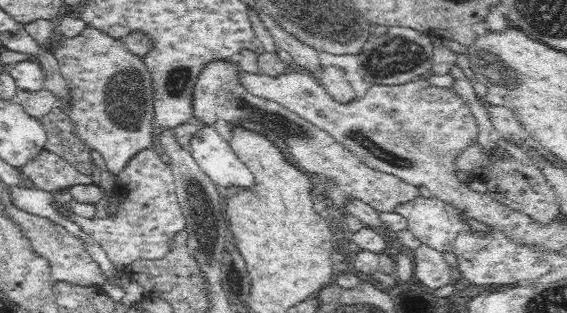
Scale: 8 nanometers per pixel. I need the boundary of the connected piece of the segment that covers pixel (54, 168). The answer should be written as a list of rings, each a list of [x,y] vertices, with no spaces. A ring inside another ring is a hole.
[[[44,151],[31,163],[23,165],[19,171],[27,175],[38,190],[44,192],[70,189],[74,185],[99,184],[97,175],[81,174],[67,159]]]

